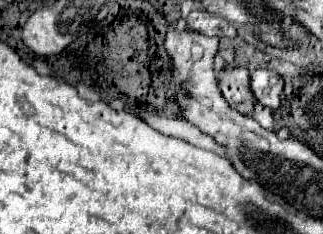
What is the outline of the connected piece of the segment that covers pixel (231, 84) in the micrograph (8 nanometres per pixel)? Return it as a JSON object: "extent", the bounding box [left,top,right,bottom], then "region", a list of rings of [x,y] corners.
{"extent":[221,68,255,116],"region":[[[235,68],[231,72],[221,72],[221,92],[225,100],[241,114],[251,116],[255,110],[255,98],[249,86],[249,72],[245,68]]]}

